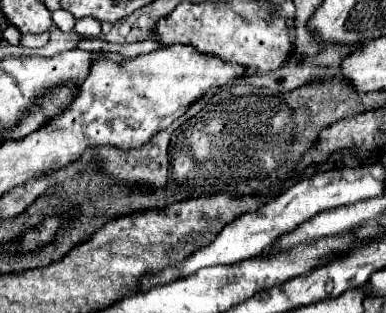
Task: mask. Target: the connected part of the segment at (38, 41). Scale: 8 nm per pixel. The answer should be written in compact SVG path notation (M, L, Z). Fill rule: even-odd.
M43 33L43 35L23 35L19 45L21 47L43 47L47 41L49 41L47 33Z

